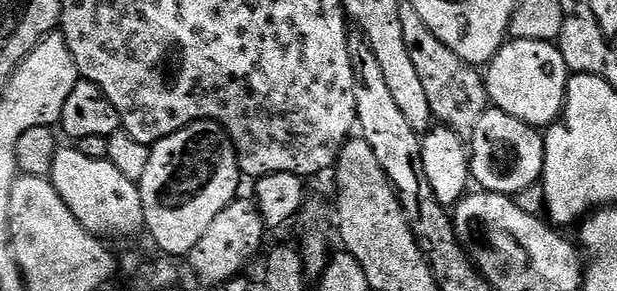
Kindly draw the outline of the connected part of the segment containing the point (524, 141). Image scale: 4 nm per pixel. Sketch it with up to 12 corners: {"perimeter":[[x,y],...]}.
{"perimeter":[[490,109],[471,136],[471,179],[516,197],[538,186],[545,136]]}

